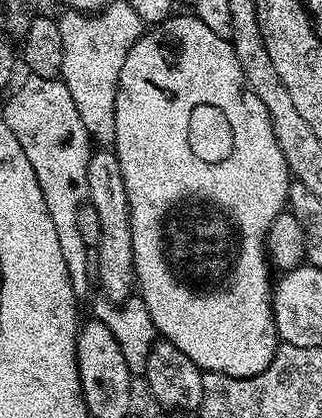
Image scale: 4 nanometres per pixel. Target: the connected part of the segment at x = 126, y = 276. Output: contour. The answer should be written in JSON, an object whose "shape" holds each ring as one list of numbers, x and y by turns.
{"shape":[[100,148,93,153,86,168,88,202,98,212,102,234,94,247,94,278,100,281,99,293,114,302,124,302,133,297,136,285,134,268,134,242,130,240,130,204,126,200,126,180,122,180,122,164,115,153]]}

